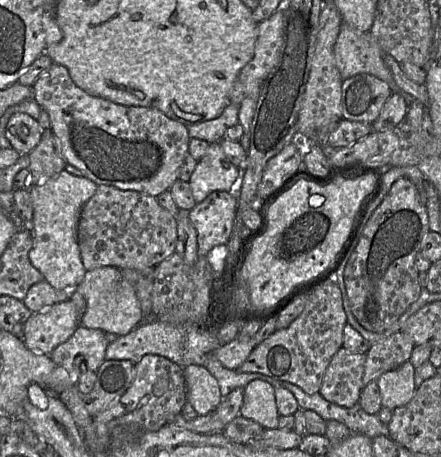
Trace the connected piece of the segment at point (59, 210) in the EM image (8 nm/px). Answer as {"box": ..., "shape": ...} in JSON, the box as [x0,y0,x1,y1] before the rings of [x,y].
{"box":[29,170,98,290],"shape":[[[65,170],[42,184],[32,185],[29,189],[33,204],[32,230],[33,246],[29,252],[31,264],[42,274],[43,280],[58,290],[76,289],[83,281],[86,269],[82,263],[78,243],[78,223],[81,211],[86,202],[95,194],[98,185],[86,177],[77,177]]]}

